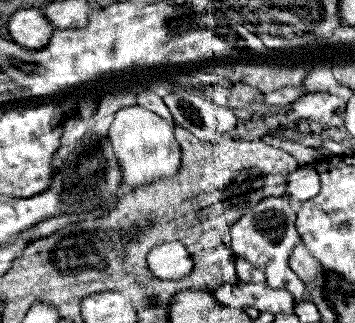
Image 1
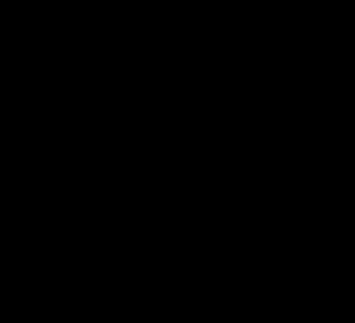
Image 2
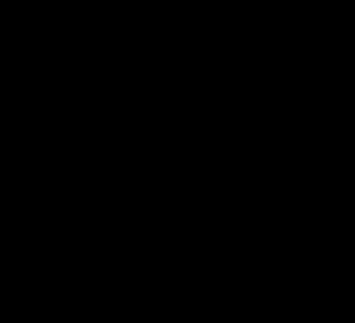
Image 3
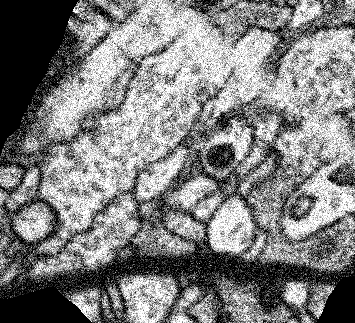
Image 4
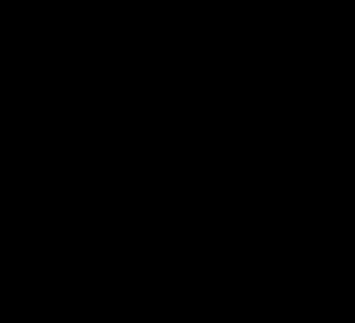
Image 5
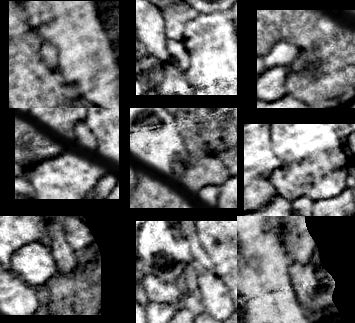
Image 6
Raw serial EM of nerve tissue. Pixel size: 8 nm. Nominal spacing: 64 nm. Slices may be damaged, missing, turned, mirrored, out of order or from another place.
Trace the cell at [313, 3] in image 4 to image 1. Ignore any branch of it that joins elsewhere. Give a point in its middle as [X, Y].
[328, 110]

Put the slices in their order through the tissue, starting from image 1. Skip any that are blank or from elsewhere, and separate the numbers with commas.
1, 4, 6

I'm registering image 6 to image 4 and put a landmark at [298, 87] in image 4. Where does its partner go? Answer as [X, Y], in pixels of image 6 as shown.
[319, 176]

